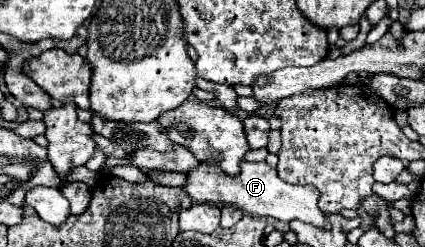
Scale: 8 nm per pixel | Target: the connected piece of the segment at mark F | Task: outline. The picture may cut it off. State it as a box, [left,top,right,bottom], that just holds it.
[185,161,327,227]

